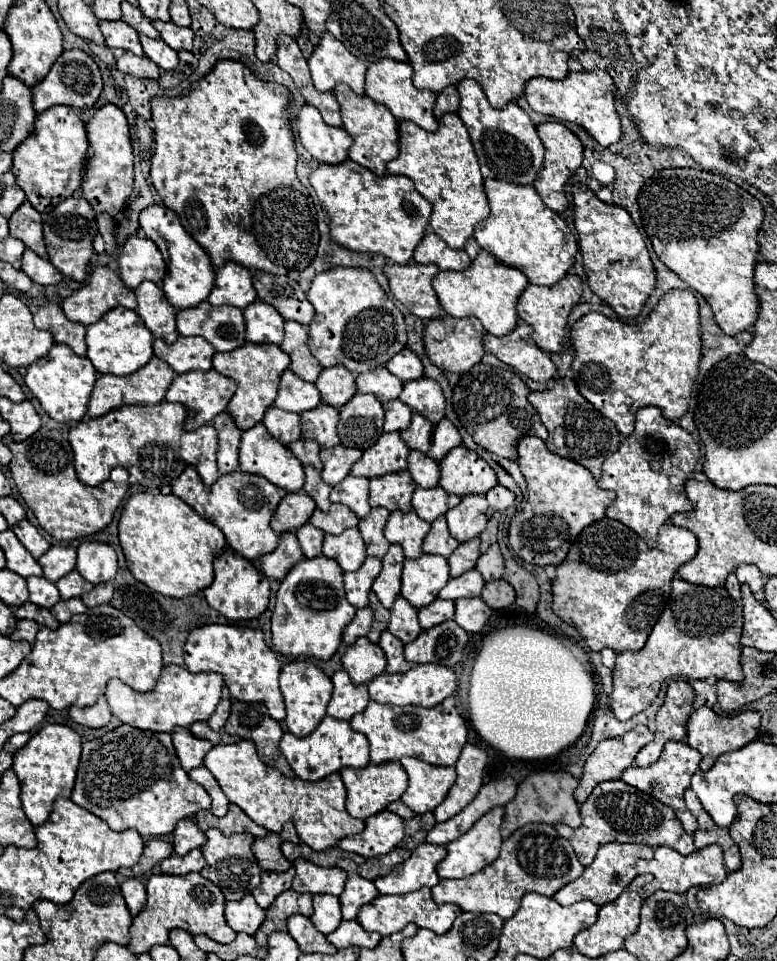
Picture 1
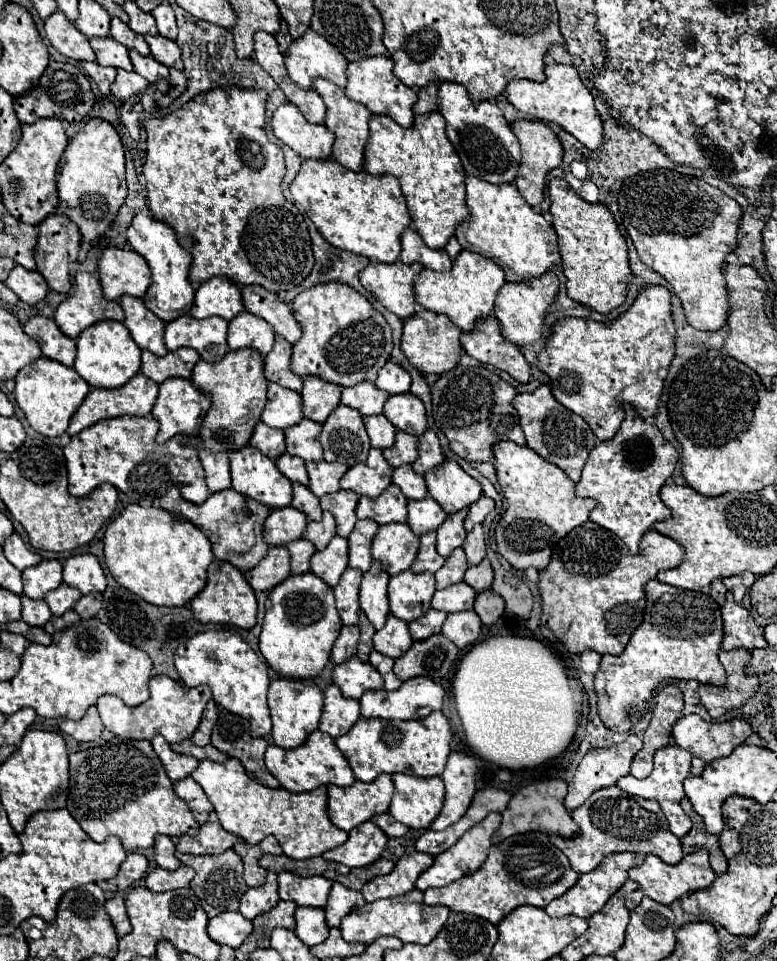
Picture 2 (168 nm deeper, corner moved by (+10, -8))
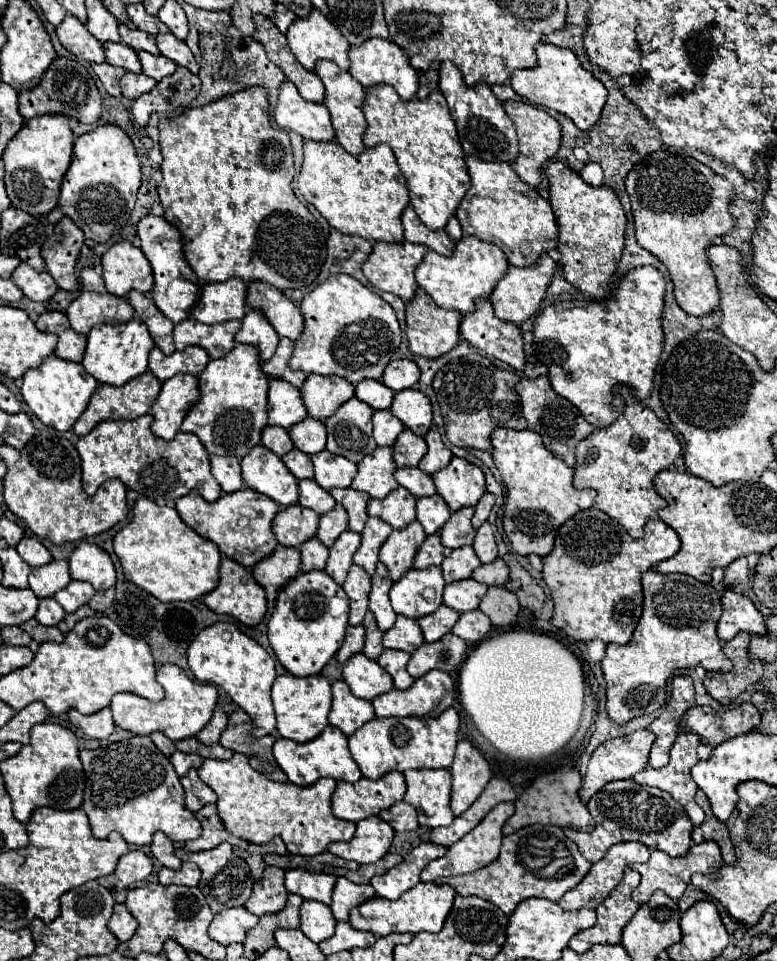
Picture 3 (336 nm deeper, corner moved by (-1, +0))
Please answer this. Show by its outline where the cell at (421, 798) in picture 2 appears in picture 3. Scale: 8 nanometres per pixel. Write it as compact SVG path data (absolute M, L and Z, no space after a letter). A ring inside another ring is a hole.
M406 771L408 791L404 801L416 809L418 823L426 827L444 827L454 821L450 811L450 771Z

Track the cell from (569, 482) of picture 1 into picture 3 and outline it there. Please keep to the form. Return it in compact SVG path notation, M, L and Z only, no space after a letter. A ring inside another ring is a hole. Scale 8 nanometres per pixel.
M496 429L492 433L492 447L494 447L494 463L500 469L502 481L508 489L508 497L504 503L504 533L518 555L540 555L554 547L556 531L566 523L574 513L582 509L590 509L594 505L597 492L594 489L574 489L574 469L568 467L560 457L554 457L544 445L538 433L524 429Z

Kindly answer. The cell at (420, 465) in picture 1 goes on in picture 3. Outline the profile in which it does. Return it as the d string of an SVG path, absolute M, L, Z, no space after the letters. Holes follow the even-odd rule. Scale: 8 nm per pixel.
M400 467L394 471L396 481L406 487L414 497L430 497L436 493L436 485L432 481L432 475L422 473L418 467Z

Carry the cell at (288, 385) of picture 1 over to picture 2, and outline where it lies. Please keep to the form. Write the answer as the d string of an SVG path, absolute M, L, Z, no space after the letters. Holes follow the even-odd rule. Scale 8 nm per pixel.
M269 383L267 405L261 413L261 421L273 429L287 429L291 425L297 425L301 419L303 419L303 409L299 405L299 393Z

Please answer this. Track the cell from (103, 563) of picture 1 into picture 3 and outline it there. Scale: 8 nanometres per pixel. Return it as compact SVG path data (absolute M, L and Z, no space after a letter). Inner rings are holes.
M80 543L70 557L72 579L90 583L96 591L104 591L116 583L116 569L110 555L94 543Z

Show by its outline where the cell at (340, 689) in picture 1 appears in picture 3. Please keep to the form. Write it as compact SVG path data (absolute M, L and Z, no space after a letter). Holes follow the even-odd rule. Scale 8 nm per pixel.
M342 679L332 683L332 709L328 715L330 725L338 727L344 735L352 735L372 717L374 717L374 707L370 701L354 697L350 687Z

